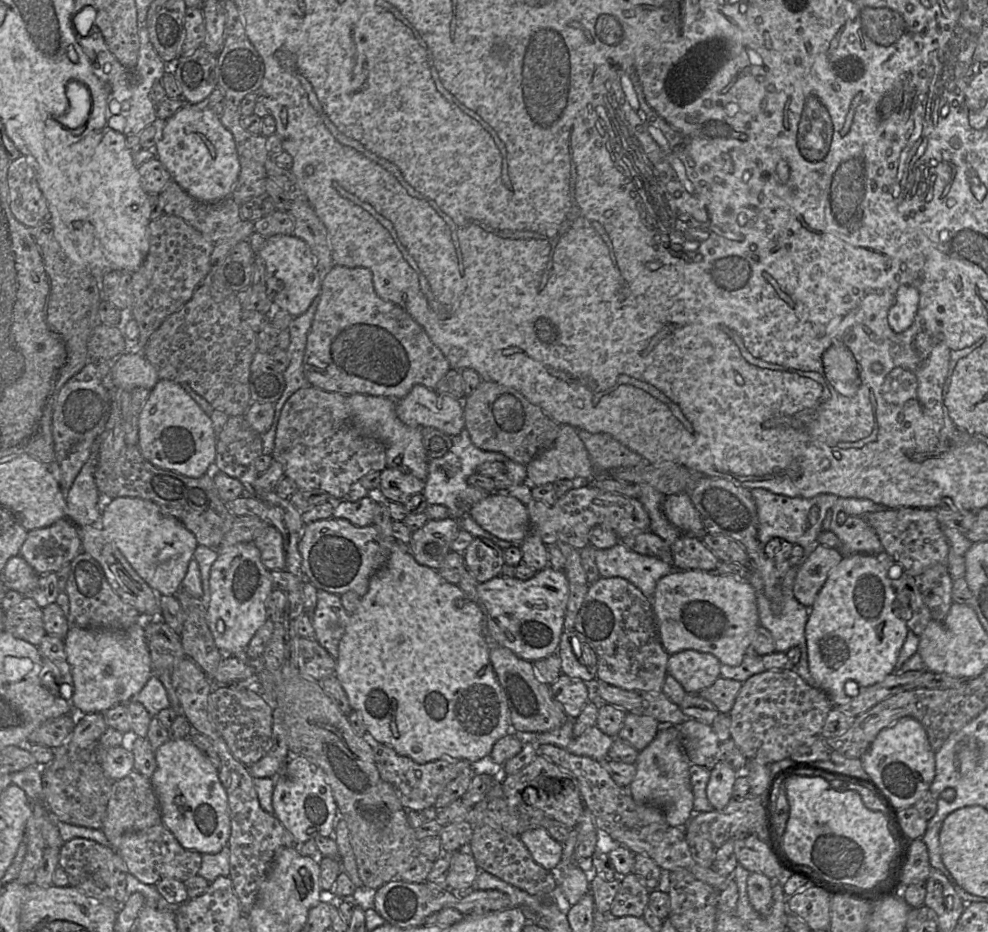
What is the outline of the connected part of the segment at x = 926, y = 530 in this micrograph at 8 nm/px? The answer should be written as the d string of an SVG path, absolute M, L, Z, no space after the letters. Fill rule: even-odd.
M901 507L871 512L859 517L863 517L875 530L884 551L908 574L918 577L935 564L943 564L947 567L950 546L935 509Z

